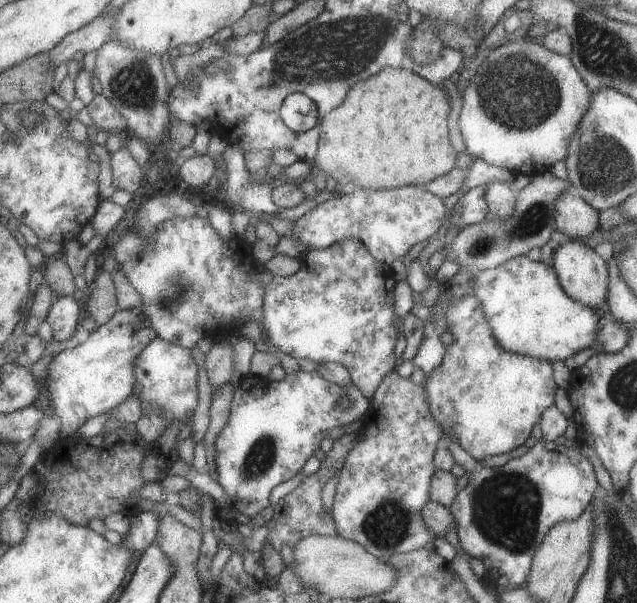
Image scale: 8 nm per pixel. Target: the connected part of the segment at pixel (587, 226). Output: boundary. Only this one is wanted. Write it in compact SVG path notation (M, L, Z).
M565 190L554 208L555 227L573 240L585 239L600 227L598 212L572 191Z

